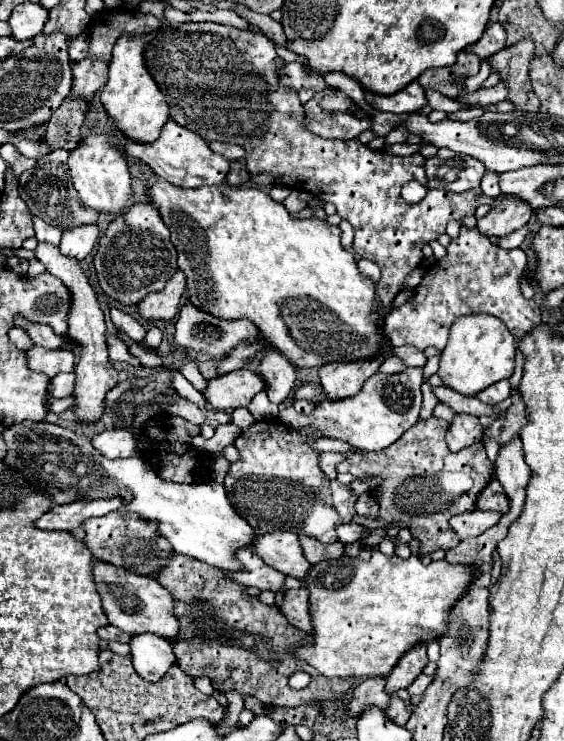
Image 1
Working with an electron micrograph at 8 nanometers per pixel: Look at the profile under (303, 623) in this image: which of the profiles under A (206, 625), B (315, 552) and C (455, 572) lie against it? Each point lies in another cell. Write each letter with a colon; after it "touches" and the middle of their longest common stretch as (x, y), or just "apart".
A: touches (291, 623)
B: apart
C: touches (308, 607)

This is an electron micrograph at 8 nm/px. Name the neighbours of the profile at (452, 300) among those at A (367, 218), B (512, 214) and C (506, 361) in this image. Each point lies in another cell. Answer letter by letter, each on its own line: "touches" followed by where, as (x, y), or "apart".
A: touches (384, 318)
B: touches (481, 233)
C: touches (480, 313)

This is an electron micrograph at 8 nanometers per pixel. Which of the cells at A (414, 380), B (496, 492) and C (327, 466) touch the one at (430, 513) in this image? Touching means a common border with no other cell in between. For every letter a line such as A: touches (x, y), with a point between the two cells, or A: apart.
A: touches (386, 446)
B: touches (481, 490)
C: touches (338, 462)

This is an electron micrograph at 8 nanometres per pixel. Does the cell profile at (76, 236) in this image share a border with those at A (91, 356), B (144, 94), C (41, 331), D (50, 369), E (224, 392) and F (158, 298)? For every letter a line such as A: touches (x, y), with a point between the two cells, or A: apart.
A: touches (67, 256)
B: apart
C: apart
D: apart
E: apart
F: apart

